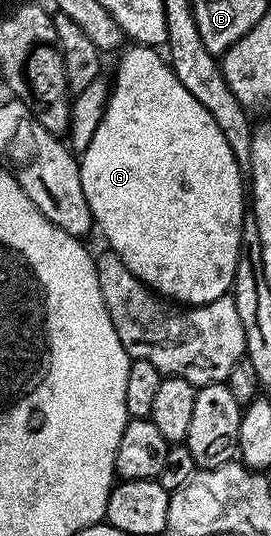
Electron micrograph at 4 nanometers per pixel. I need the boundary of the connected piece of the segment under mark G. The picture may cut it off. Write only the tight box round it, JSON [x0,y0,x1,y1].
[79,45,247,305]

